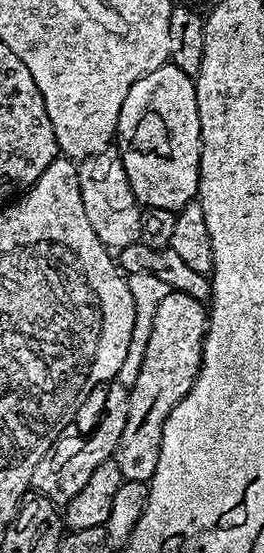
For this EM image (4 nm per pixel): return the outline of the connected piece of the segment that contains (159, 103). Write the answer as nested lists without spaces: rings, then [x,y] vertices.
[[[168,62],[135,80],[126,88],[115,140],[139,205],[180,210],[198,199],[201,123],[194,77]]]

